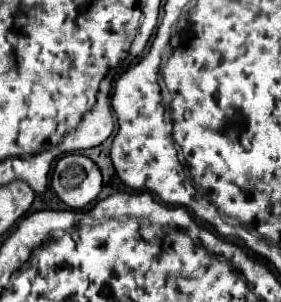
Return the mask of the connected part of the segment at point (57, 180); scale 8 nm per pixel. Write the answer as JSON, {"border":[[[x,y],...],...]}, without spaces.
{"border":[[[66,154],[52,170],[52,188],[66,206],[82,210],[100,194],[102,176],[90,158]]]}

